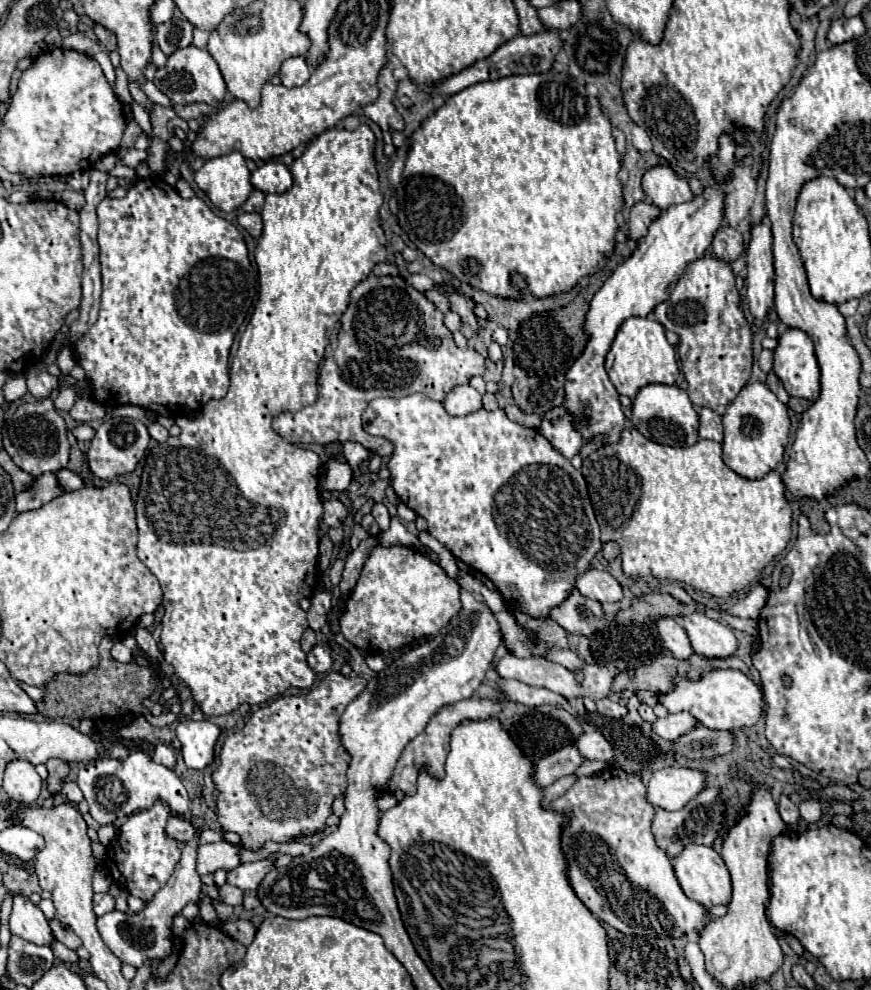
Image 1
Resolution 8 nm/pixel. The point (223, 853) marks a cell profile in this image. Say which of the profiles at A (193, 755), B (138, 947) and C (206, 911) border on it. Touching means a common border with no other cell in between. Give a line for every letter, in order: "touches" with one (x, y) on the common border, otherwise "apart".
A: apart
B: touches (195, 863)
C: apart

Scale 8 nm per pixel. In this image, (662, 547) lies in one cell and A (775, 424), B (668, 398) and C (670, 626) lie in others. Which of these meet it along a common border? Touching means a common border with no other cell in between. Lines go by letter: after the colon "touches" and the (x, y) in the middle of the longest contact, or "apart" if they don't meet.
A: touches (737, 472)
B: touches (660, 443)
C: apart

